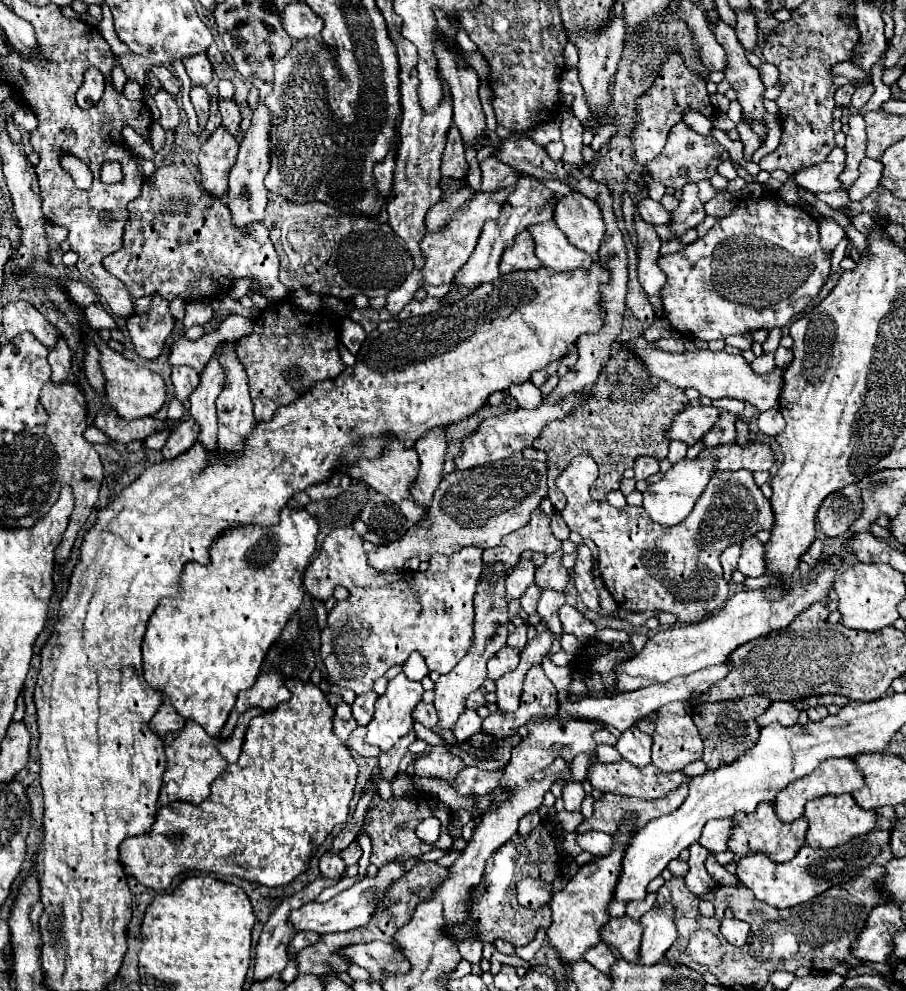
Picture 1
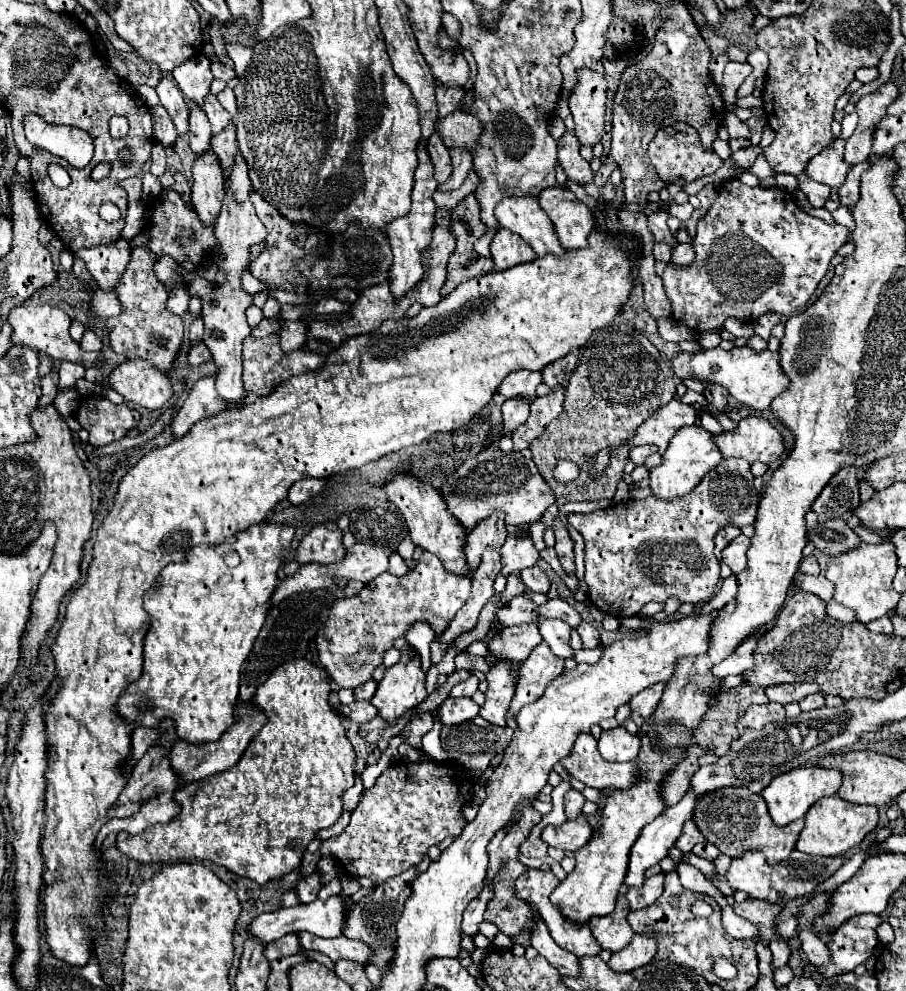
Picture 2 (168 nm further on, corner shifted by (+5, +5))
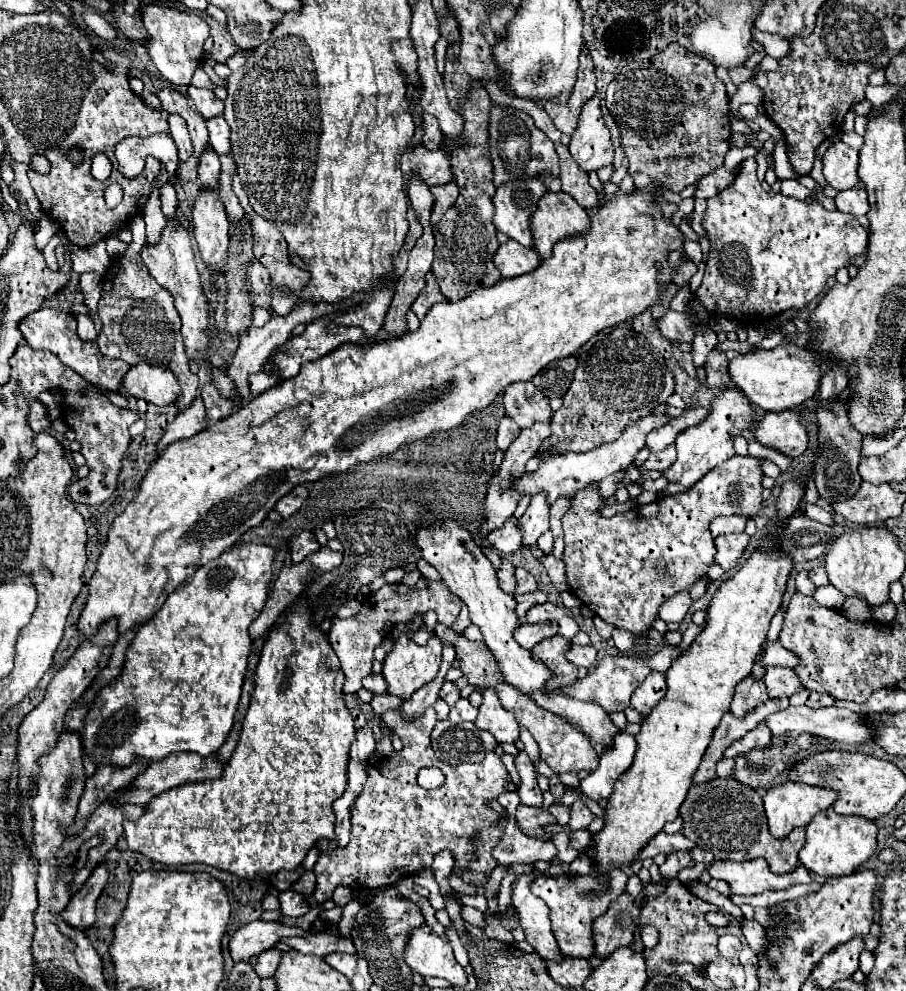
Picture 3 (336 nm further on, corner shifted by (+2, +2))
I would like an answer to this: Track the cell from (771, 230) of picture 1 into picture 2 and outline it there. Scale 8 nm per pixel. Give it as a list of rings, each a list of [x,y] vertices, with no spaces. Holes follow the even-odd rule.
[[[738,177],[728,179],[718,189],[718,197],[706,215],[698,221],[698,233],[694,237],[696,259],[688,267],[672,267],[668,263],[662,281],[664,291],[672,303],[674,319],[688,329],[720,331],[726,317],[752,323],[764,313],[780,313],[784,317],[796,313],[814,295],[818,283],[824,279],[830,259],[848,241],[850,231],[838,223],[826,223],[818,217],[802,211],[792,195],[780,187],[748,187]]]

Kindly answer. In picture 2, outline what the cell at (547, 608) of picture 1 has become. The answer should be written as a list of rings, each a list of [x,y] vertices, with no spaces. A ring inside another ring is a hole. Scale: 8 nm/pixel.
[[[538,617],[538,627],[540,627],[544,641],[552,647],[552,653],[556,657],[562,657],[562,659],[574,657],[574,651],[570,647],[570,631],[572,631],[570,625],[566,625],[564,621],[558,621],[558,619]]]

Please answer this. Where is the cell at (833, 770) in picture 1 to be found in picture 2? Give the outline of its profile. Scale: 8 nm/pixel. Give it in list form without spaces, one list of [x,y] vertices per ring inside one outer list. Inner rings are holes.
[[[798,767],[792,769],[788,773],[778,775],[776,779],[772,779],[772,783],[762,791],[762,797],[768,805],[768,815],[772,817],[772,821],[782,827],[792,823],[794,819],[804,819],[804,815],[808,813],[808,809],[820,801],[822,797],[834,795],[840,789],[842,783],[842,775],[836,769],[818,769],[818,767]]]

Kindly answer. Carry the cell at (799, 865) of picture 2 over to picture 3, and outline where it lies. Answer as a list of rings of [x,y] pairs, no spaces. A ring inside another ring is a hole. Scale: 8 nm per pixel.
[[[749,860],[749,862],[713,862],[709,866],[709,874],[713,878],[721,878],[729,882],[733,894],[753,896],[765,890],[785,890],[795,884],[813,882],[813,874],[799,864],[795,870],[775,876],[765,860]]]

